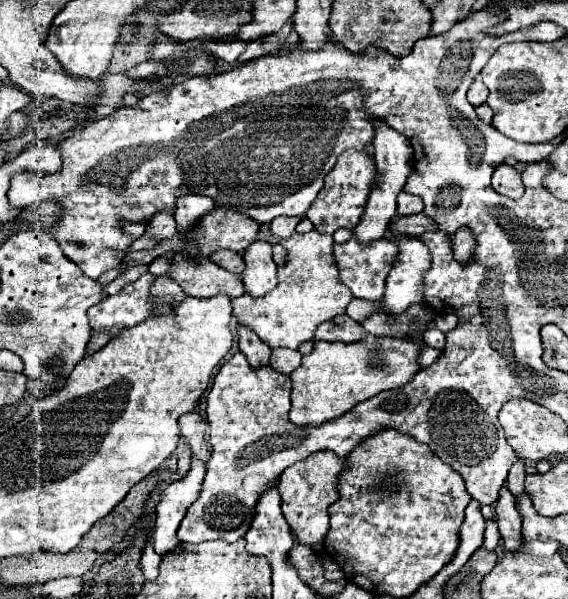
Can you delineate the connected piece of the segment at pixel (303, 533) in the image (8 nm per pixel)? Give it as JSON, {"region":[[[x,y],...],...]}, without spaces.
{"region":[[[327,450],[327,452],[315,452],[311,454],[309,458],[289,466],[283,470],[283,474],[279,476],[279,482],[277,482],[277,490],[281,494],[281,506],[283,506],[283,514],[285,514],[285,520],[287,524],[291,526],[295,538],[309,546],[311,550],[315,550],[323,562],[323,572],[325,572],[325,578],[329,582],[339,582],[339,580],[345,580],[345,574],[341,570],[341,566],[327,556],[323,544],[325,536],[327,536],[327,530],[329,530],[329,514],[327,514],[327,508],[339,498],[339,492],[337,492],[337,484],[339,484],[339,476],[341,472],[345,470],[347,466],[347,460],[345,458],[339,458],[335,452]]]}

